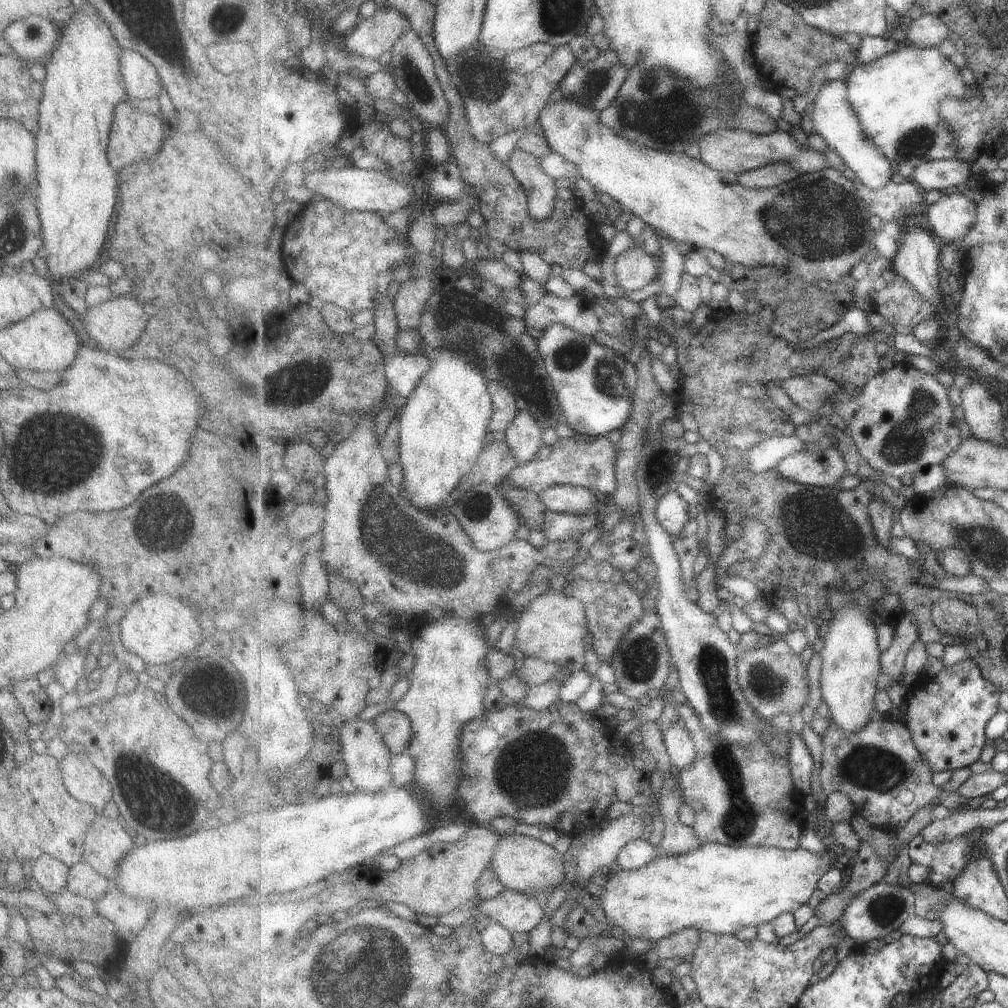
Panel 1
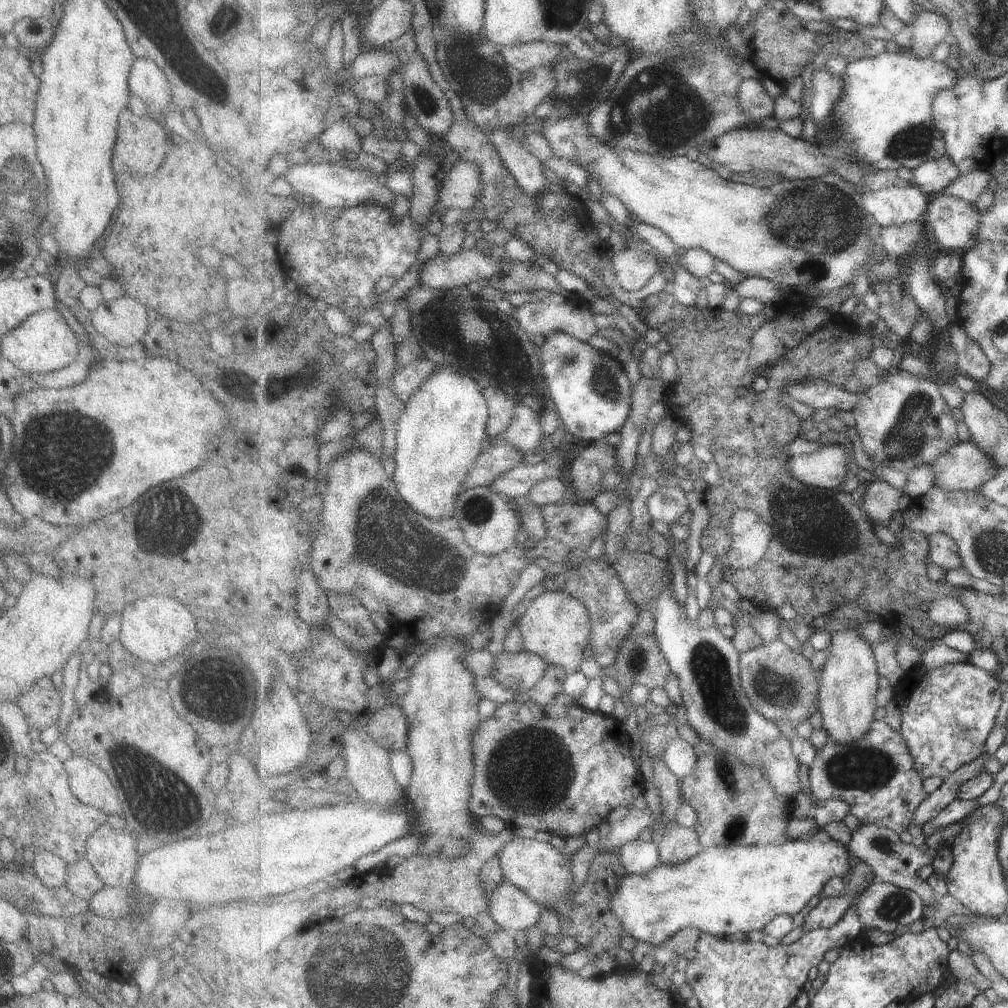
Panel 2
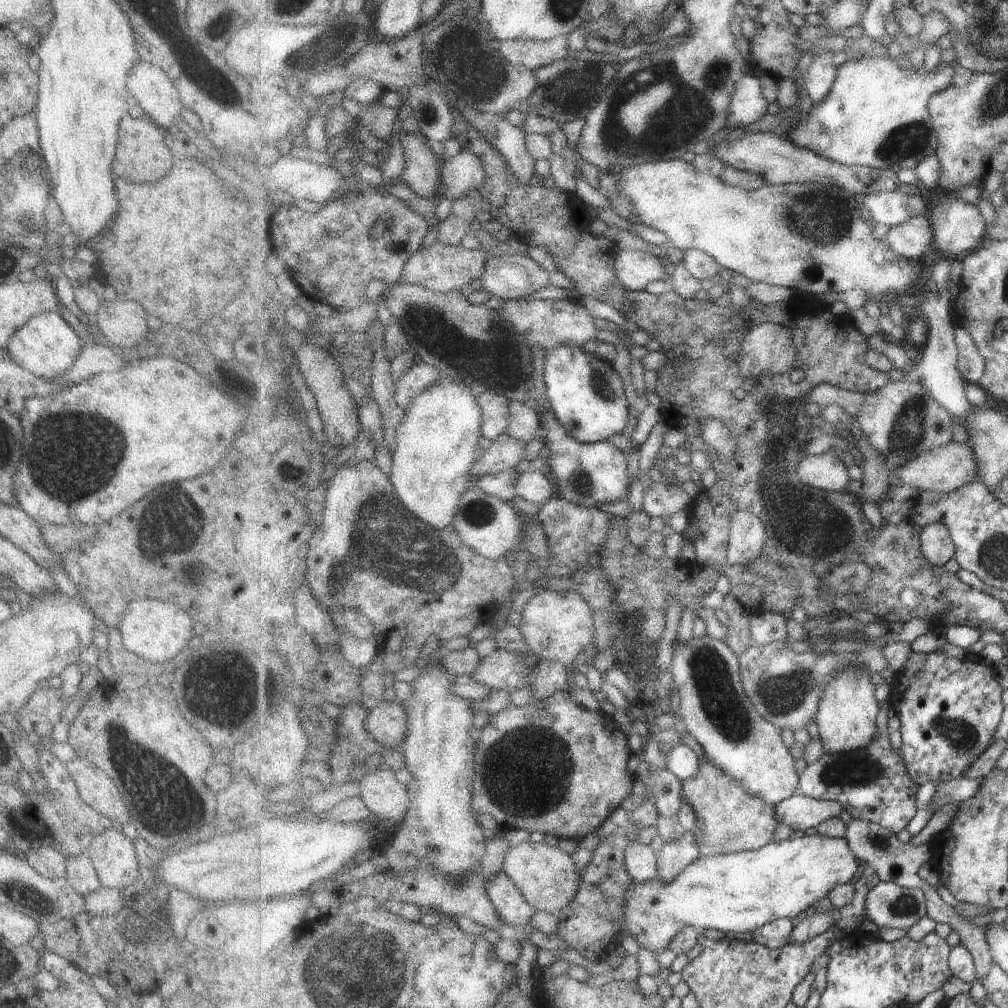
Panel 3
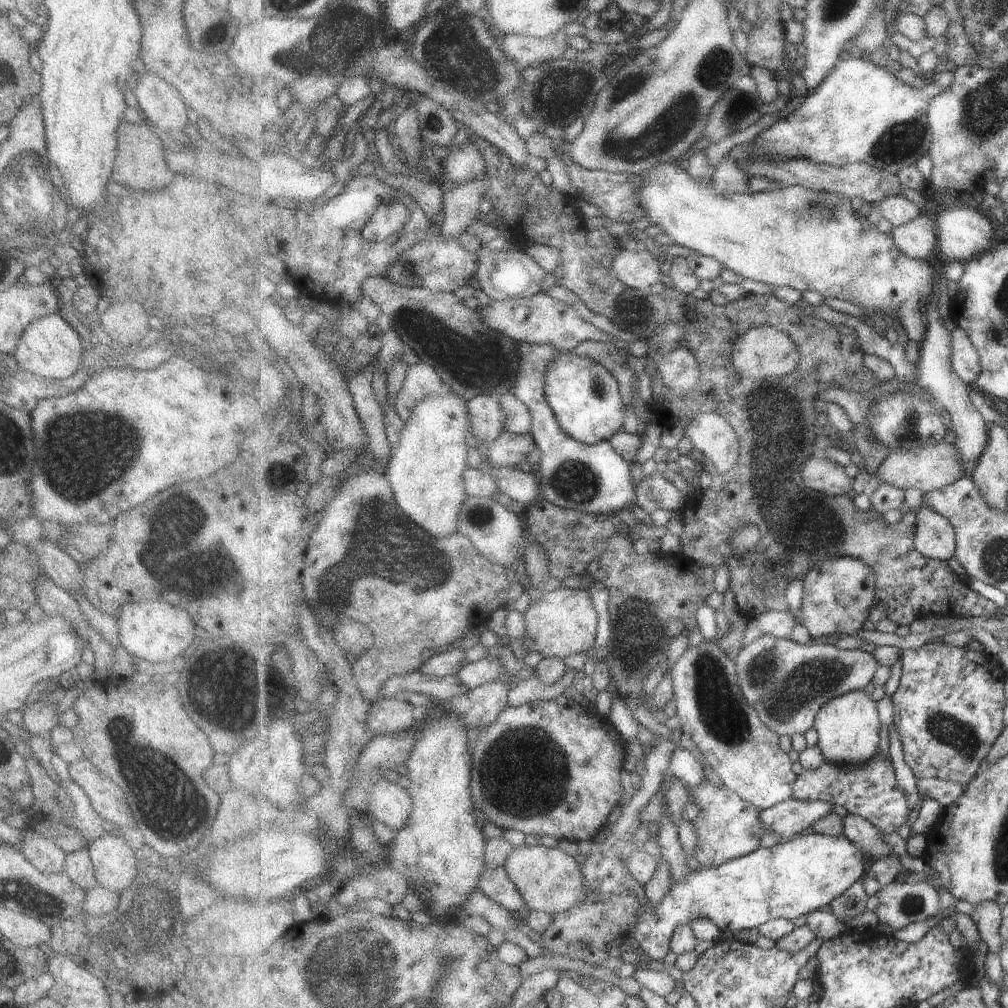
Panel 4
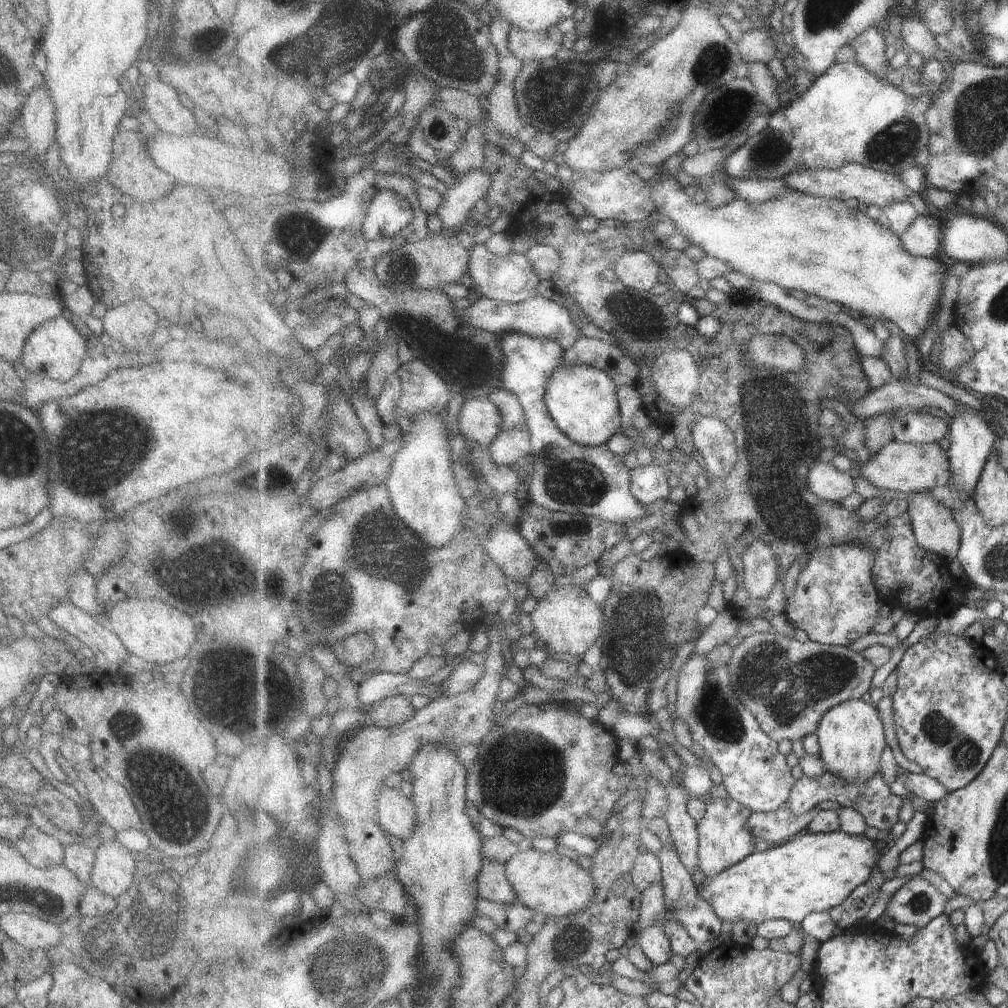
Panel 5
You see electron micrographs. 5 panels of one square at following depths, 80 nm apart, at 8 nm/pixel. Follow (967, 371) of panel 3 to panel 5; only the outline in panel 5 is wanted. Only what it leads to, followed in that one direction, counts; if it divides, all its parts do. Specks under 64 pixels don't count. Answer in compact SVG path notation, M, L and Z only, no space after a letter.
M955 326L941 334L942 354L940 364L951 373L959 366L971 362L977 354L975 346L965 334Z

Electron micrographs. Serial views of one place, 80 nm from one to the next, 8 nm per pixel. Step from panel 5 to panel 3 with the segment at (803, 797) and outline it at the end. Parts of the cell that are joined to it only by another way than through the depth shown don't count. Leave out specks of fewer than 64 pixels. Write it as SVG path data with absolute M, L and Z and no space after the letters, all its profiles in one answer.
M886 731L876 737L871 747L837 754L827 752L821 760L808 764L800 774L800 780L796 794L841 802L855 819L879 824L891 832L905 830L917 814L913 806L917 782L911 778L900 750L891 748Z

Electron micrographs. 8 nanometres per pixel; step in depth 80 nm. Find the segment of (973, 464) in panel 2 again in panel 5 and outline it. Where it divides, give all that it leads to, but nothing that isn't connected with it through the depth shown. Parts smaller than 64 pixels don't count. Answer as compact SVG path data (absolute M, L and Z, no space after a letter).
M893 440L883 450L870 456L870 459L860 467L860 476L877 489L913 494L932 491L941 485L948 485L953 474L951 474L948 450L943 450L937 442L903 444L903 442Z

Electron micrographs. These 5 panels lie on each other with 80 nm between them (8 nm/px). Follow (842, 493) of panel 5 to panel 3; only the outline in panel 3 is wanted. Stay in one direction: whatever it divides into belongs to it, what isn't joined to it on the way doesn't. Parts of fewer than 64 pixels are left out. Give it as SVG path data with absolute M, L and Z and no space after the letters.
M830 449L819 455L800 456L797 466L797 479L806 486L832 492L846 492L851 476L849 468L837 457L837 453Z

